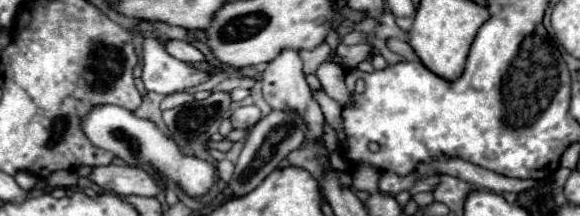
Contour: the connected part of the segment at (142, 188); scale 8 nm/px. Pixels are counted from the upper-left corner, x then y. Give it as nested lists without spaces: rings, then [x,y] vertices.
[[[116,164],[94,166],[88,174],[88,180],[98,184],[104,192],[112,192],[116,196],[132,196],[132,194],[156,196],[158,194],[158,186],[154,178],[148,172],[132,166],[116,166]]]

